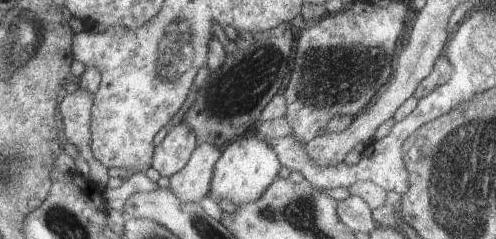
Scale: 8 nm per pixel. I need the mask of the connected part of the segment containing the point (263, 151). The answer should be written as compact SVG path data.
M248 132L244 136L236 138L222 148L221 157L213 166L209 194L217 201L228 200L234 205L245 205L256 202L266 189L278 178L281 162L274 149L263 139L256 136L256 132Z

